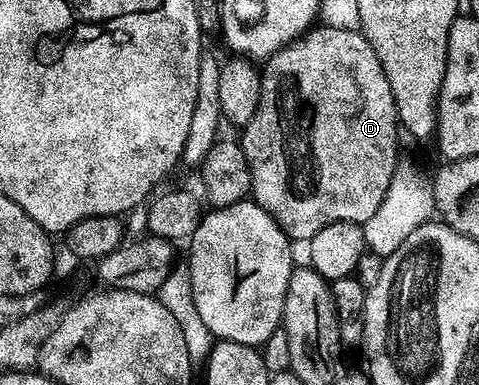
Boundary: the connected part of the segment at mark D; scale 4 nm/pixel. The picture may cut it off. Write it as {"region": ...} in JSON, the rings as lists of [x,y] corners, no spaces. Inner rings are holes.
{"region":[[[313,26],[304,35],[298,37],[293,44],[286,45],[285,48],[268,57],[263,65],[260,81],[262,82],[262,94],[258,98],[258,110],[254,110],[254,118],[250,118],[250,122],[243,125],[244,137],[239,137],[238,140],[238,143],[244,147],[246,162],[250,166],[251,199],[255,200],[258,206],[262,206],[262,210],[266,210],[266,214],[270,214],[274,222],[278,222],[280,229],[293,242],[299,242],[299,240],[307,242],[314,234],[318,234],[318,230],[334,222],[354,222],[362,226],[366,218],[374,218],[374,210],[382,206],[382,198],[386,198],[386,190],[398,167],[398,161],[396,161],[398,121],[394,94],[390,90],[390,82],[386,82],[386,70],[382,70],[382,62],[378,54],[374,54],[374,46],[370,46],[363,32]]]}

